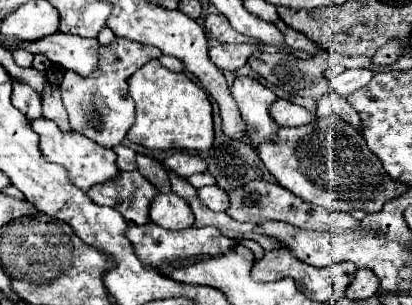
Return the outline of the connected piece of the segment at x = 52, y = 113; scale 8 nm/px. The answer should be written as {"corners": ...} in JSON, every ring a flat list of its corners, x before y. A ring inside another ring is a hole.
{"corners":[[58,85,46,87,46,91,42,95,42,111,44,111,46,119,54,121,60,127,60,131,64,131,64,133,72,131,70,121,68,121,68,113,66,113,64,103,60,99,60,87]]}

